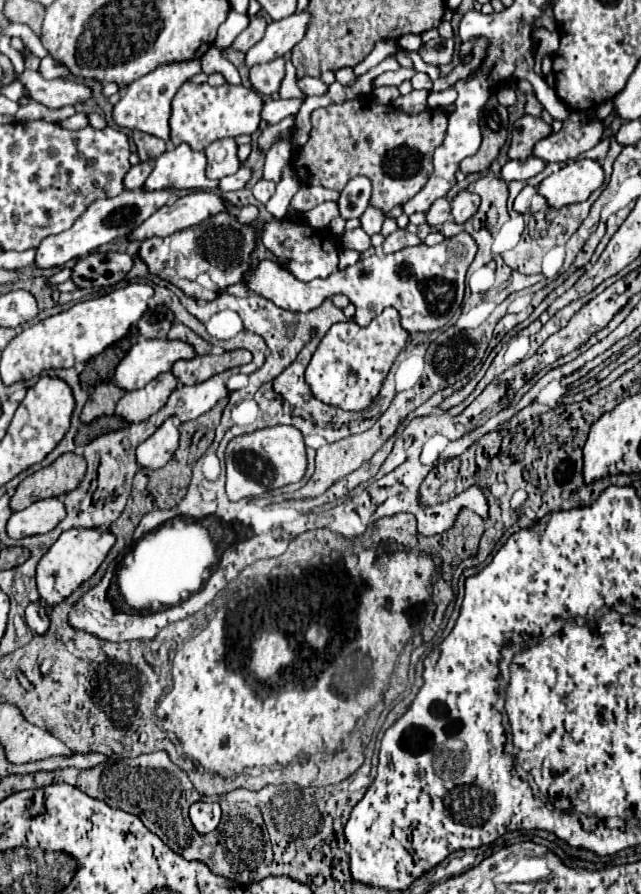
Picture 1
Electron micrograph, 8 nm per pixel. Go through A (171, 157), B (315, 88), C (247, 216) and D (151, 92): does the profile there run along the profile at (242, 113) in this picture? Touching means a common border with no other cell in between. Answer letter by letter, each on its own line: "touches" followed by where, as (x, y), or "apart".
A: touches (187, 145)
B: apart
C: apart
D: touches (170, 109)

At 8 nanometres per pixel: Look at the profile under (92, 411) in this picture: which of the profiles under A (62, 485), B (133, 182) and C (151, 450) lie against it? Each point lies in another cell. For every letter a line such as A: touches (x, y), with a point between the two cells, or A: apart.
A: apart
B: apart
C: apart

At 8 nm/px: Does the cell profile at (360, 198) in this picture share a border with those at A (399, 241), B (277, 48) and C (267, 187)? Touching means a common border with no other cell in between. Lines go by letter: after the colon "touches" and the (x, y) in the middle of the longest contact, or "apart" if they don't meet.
A: apart
B: apart
C: apart

